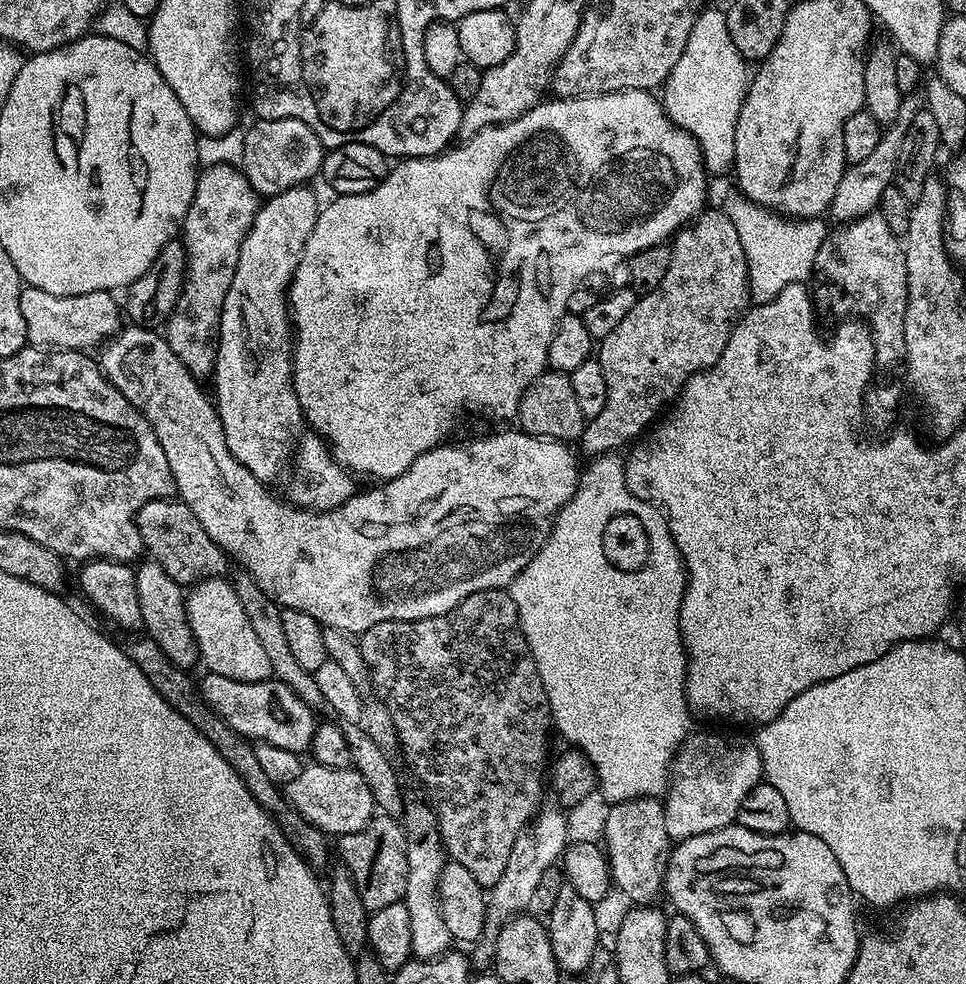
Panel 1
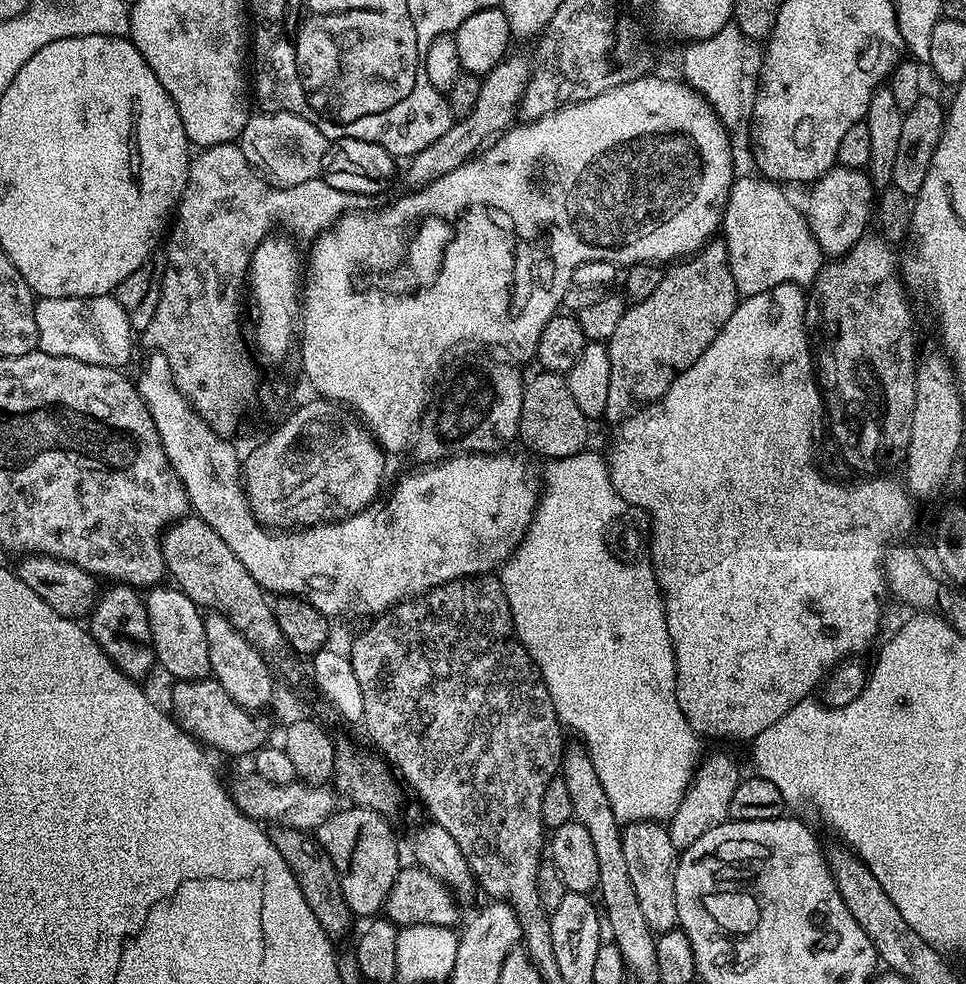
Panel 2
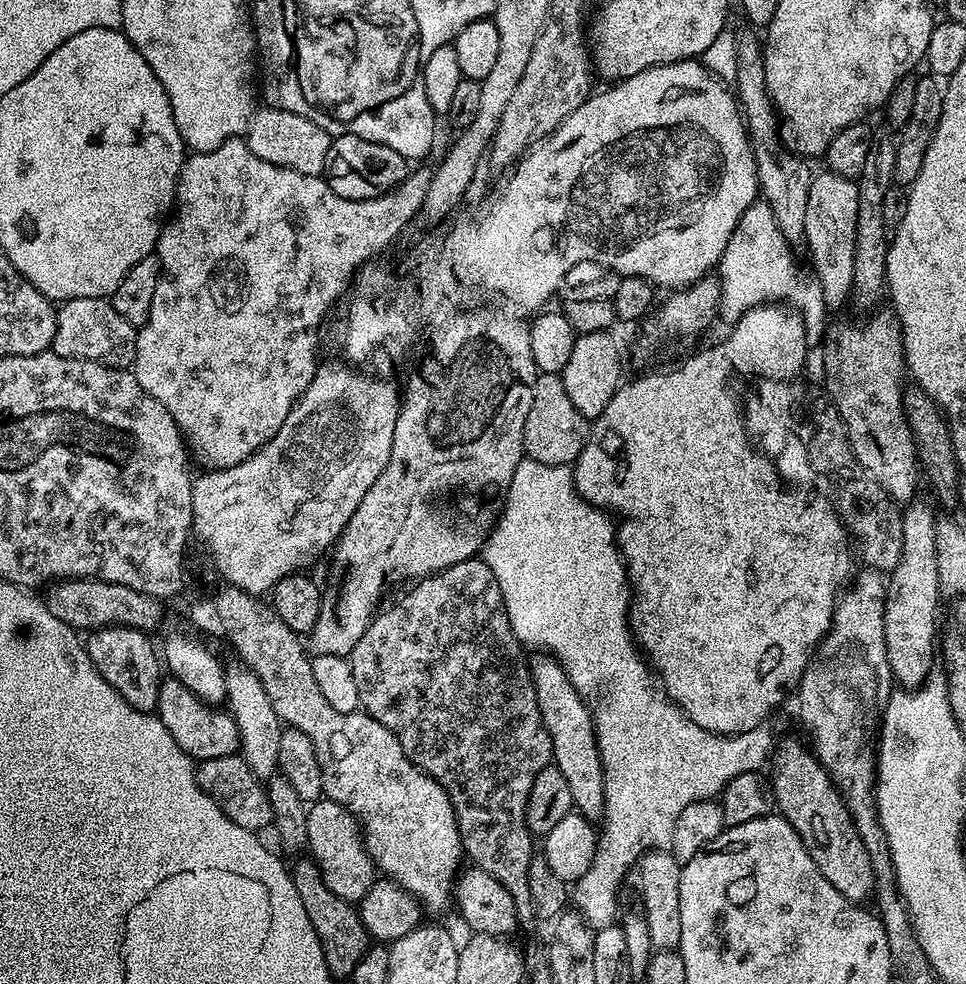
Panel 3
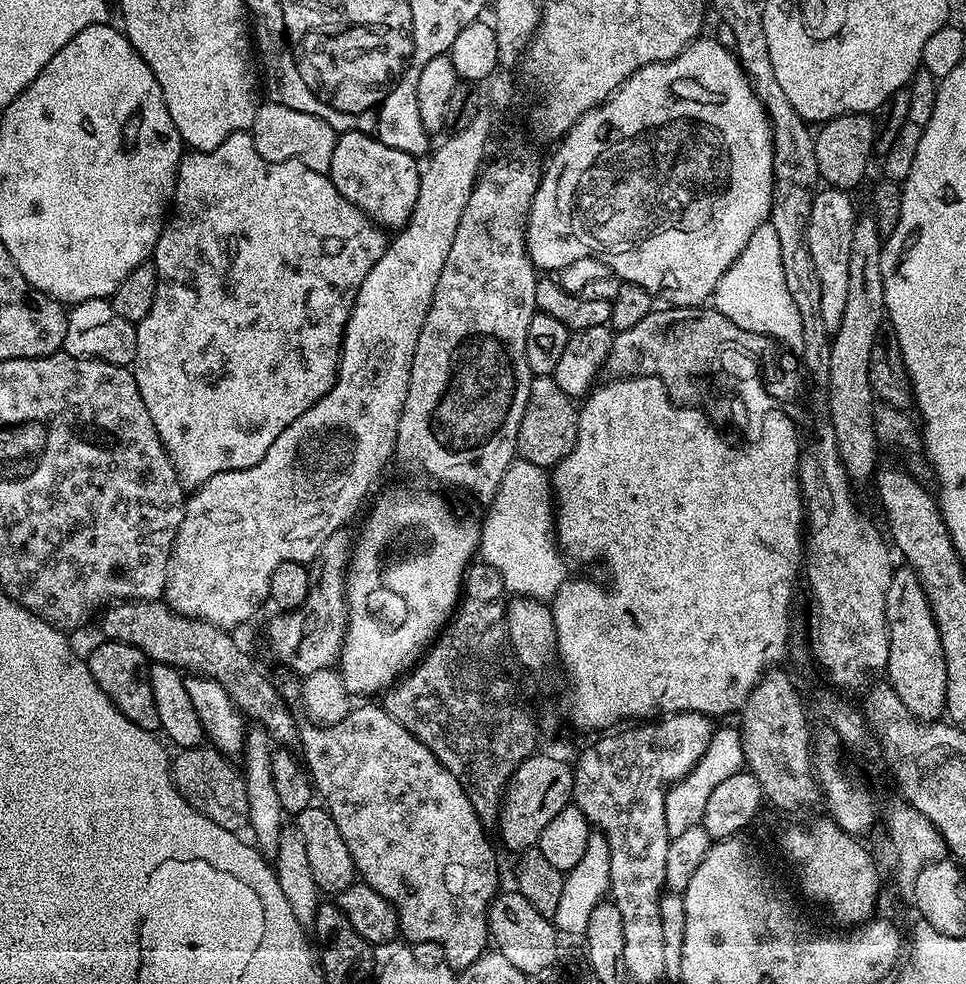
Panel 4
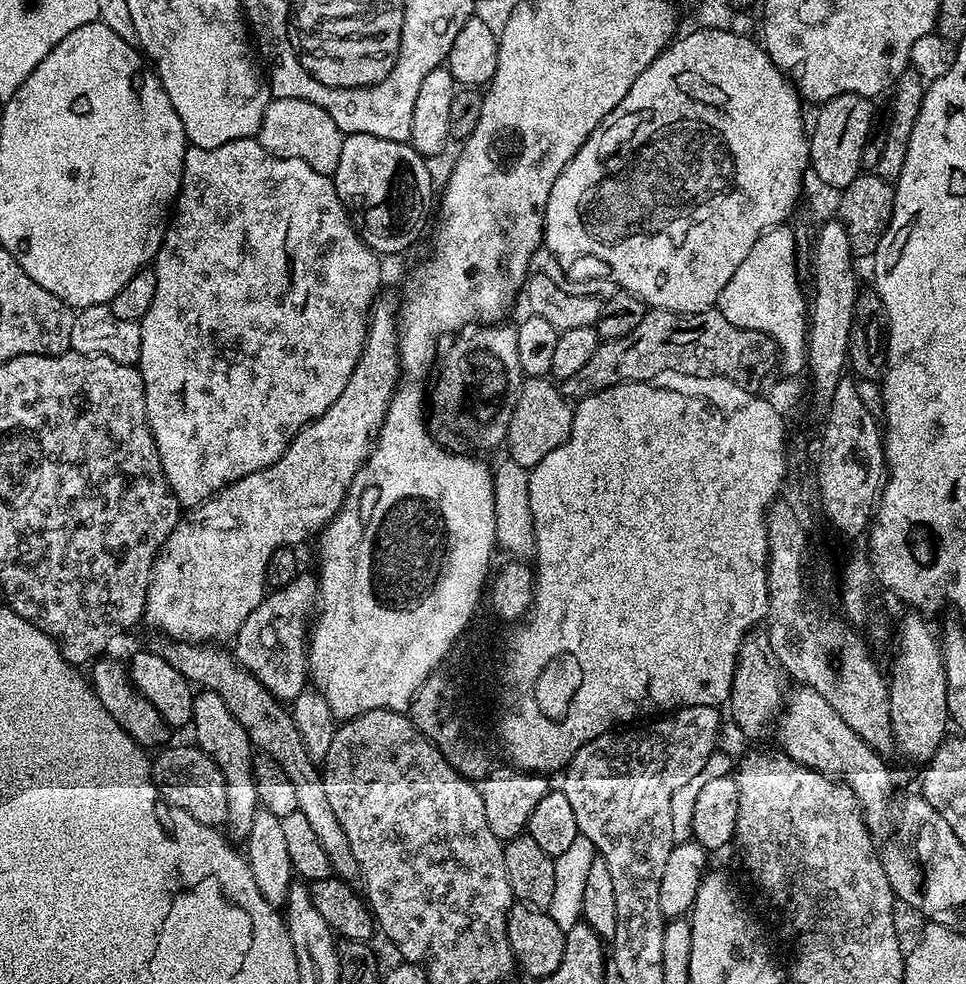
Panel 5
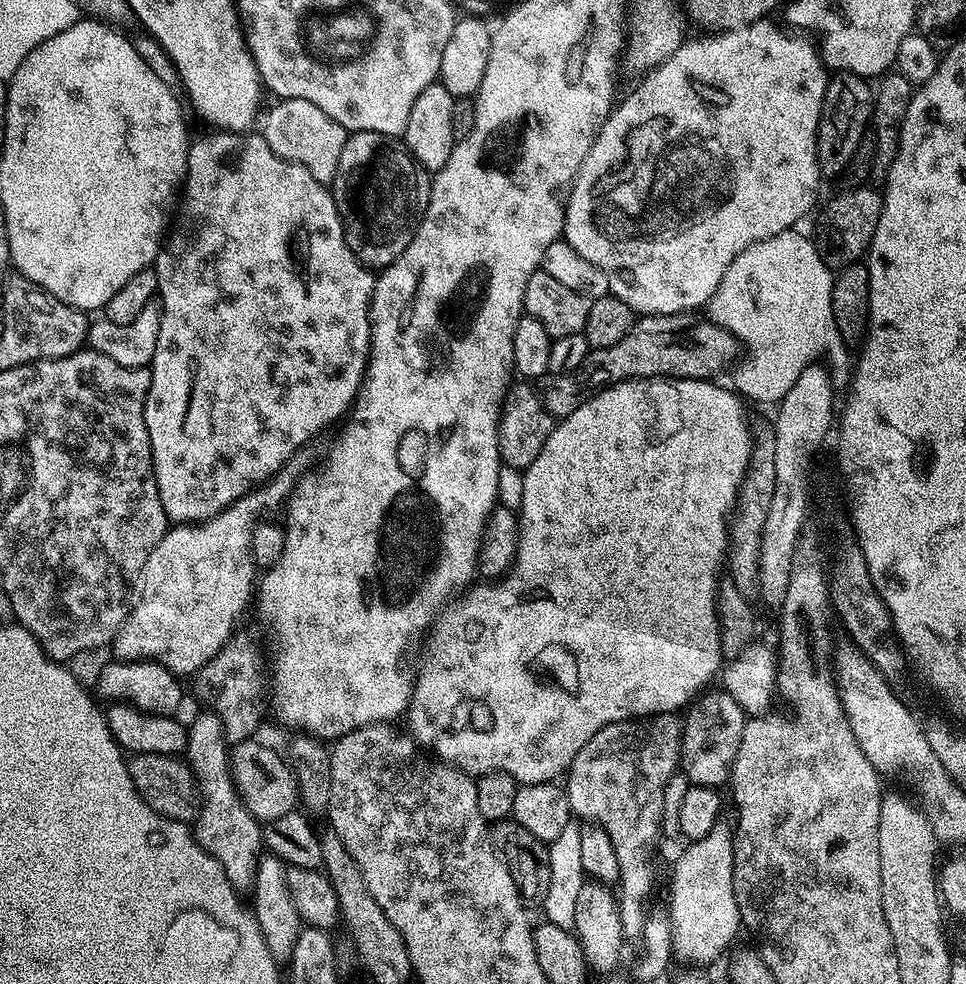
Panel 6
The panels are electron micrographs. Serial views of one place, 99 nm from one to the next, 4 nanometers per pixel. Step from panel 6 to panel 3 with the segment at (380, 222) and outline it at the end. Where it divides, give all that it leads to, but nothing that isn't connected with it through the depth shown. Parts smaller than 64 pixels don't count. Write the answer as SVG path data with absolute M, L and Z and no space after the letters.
M337 136L326 154L322 175L334 194L347 200L369 200L399 186L408 177L409 171L409 161L398 154L398 150L390 150L390 146L357 136Z

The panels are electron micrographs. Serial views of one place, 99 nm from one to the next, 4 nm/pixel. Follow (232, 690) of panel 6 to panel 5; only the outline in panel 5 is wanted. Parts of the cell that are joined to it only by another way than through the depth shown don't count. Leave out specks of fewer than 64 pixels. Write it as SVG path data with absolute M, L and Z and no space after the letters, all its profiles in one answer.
M307 570L301 571L286 587L269 591L250 618L242 622L234 637L236 661L250 670L250 674L254 674L254 678L258 678L258 682L262 682L278 701L291 702L298 698L309 683L308 634L317 596L317 577L313 573L311 576Z

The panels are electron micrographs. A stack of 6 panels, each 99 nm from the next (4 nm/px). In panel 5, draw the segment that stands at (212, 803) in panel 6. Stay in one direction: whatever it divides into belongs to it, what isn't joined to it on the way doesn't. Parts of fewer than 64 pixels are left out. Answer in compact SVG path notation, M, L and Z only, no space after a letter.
M200 690L192 697L192 722L190 732L193 732L194 743L197 748L202 749L222 770L226 780L226 802L228 803L228 819L226 828L229 833L240 838L246 838L250 834L250 826L254 822L254 814L258 807L256 799L256 783L252 773L252 761L254 759L254 749L246 730L226 710L226 702L217 692Z

